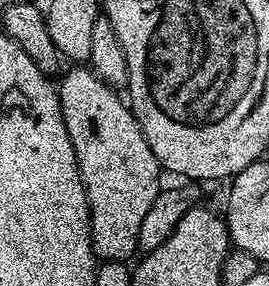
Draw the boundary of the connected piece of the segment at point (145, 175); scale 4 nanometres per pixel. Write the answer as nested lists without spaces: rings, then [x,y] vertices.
[[[72,68],[66,74],[63,75],[64,80],[58,84],[60,107],[66,132],[70,132],[70,144],[74,144],[80,179],[88,197],[88,212],[92,215],[92,252],[97,259],[106,262],[128,262],[140,245],[142,220],[146,220],[150,204],[154,204],[154,200],[160,195],[162,167],[146,136],[140,131],[140,125],[136,123],[129,103],[115,89],[109,88],[88,68]]]

